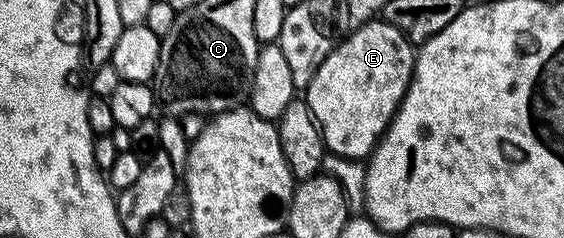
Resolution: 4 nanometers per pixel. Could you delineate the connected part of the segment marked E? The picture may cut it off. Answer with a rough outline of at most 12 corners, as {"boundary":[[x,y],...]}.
{"boundary":[[384,20],[338,42],[303,90],[328,153],[368,159],[413,79]]}

